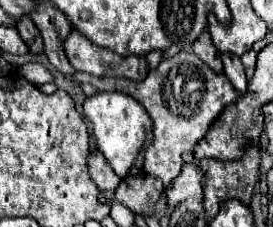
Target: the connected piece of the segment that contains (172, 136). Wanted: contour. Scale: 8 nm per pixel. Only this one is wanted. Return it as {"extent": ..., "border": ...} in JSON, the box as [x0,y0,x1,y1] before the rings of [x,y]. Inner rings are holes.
{"extent":[72,50,238,186],"border":[[[180,50],[178,54],[164,58],[162,62],[164,64],[158,64],[158,68],[150,70],[142,82],[126,78],[98,78],[84,72],[74,72],[72,80],[80,84],[92,84],[96,88],[124,92],[136,98],[148,110],[154,122],[154,140],[146,150],[144,172],[160,178],[164,186],[170,186],[184,164],[182,152],[192,152],[194,144],[206,136],[208,126],[212,126],[214,118],[218,118],[228,104],[238,100],[238,92],[234,90],[234,86],[230,86],[230,80],[226,76],[210,70],[210,66],[206,66],[194,52]]]}

